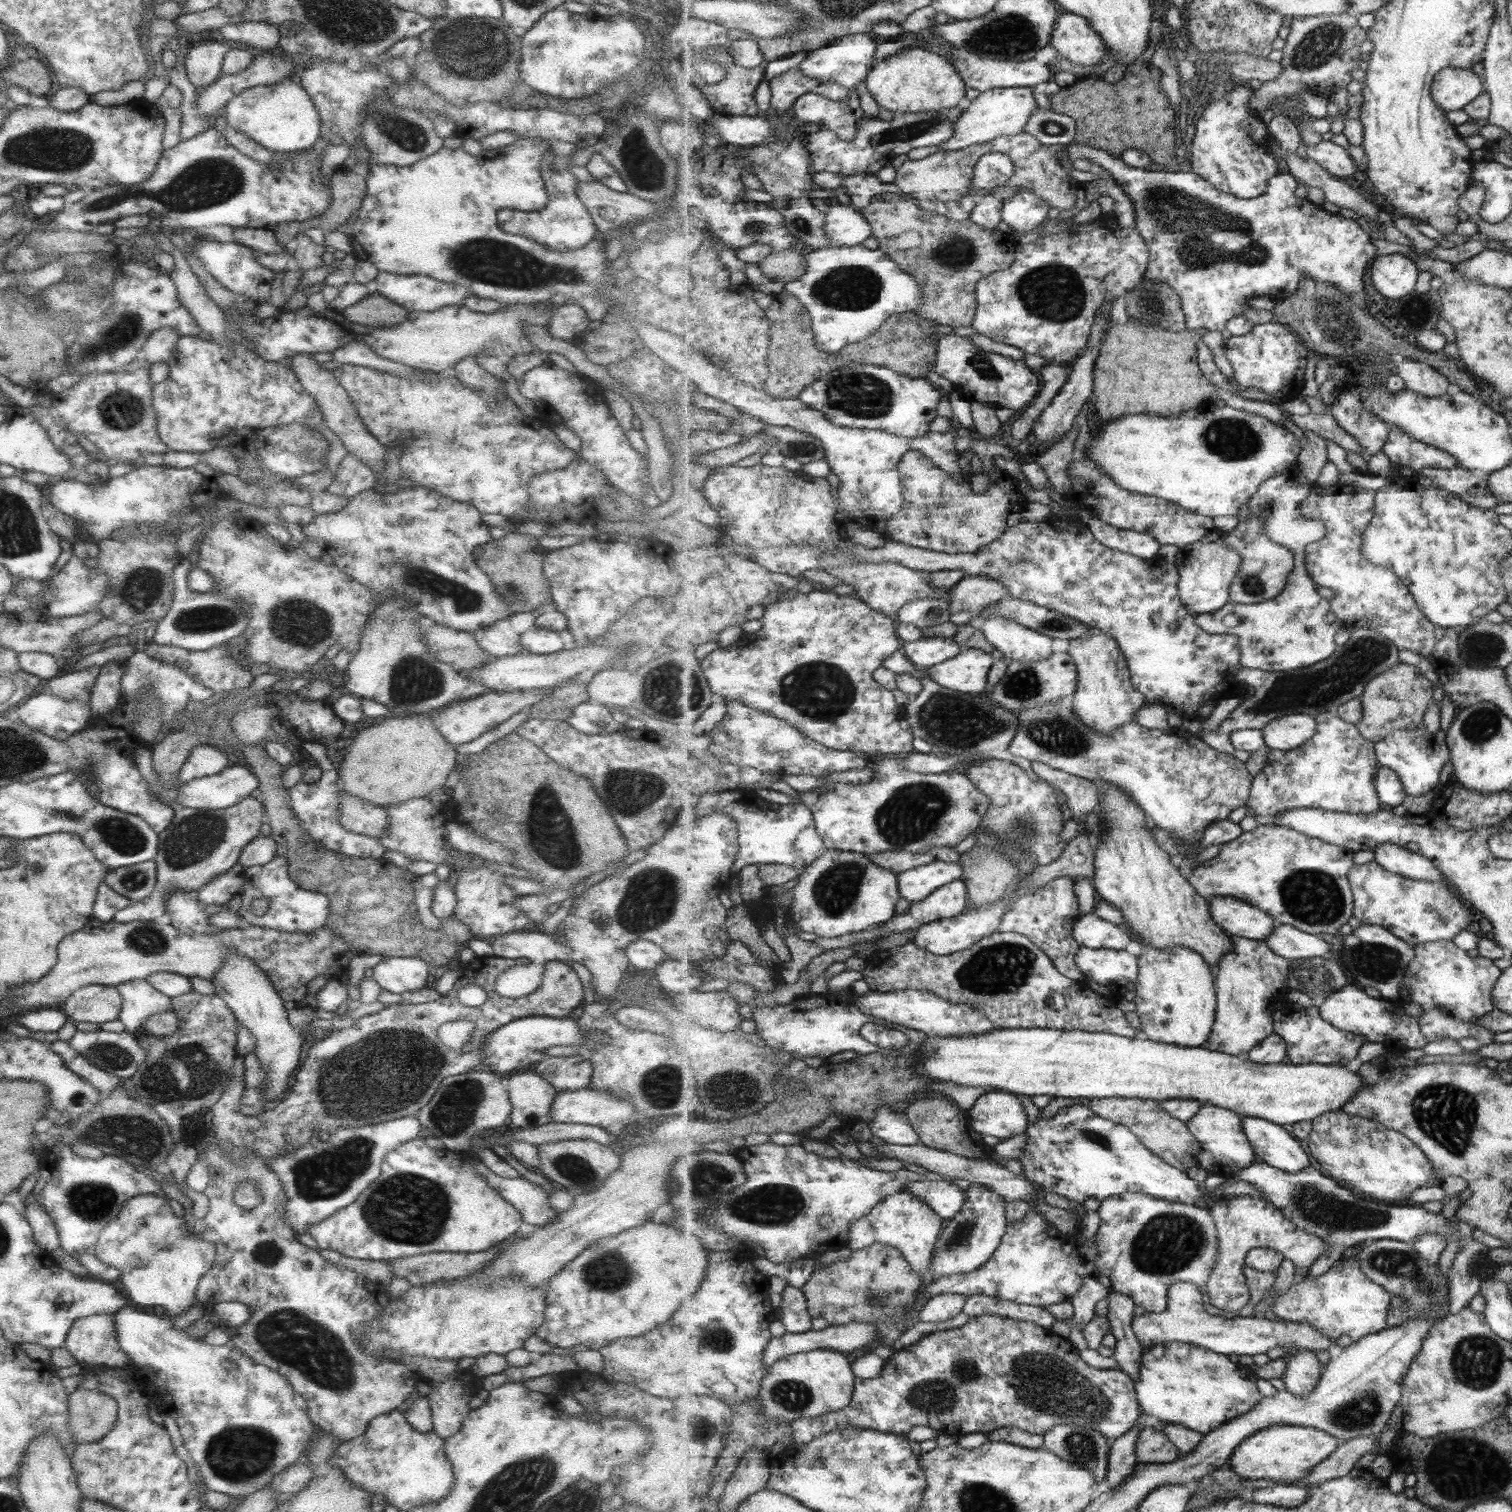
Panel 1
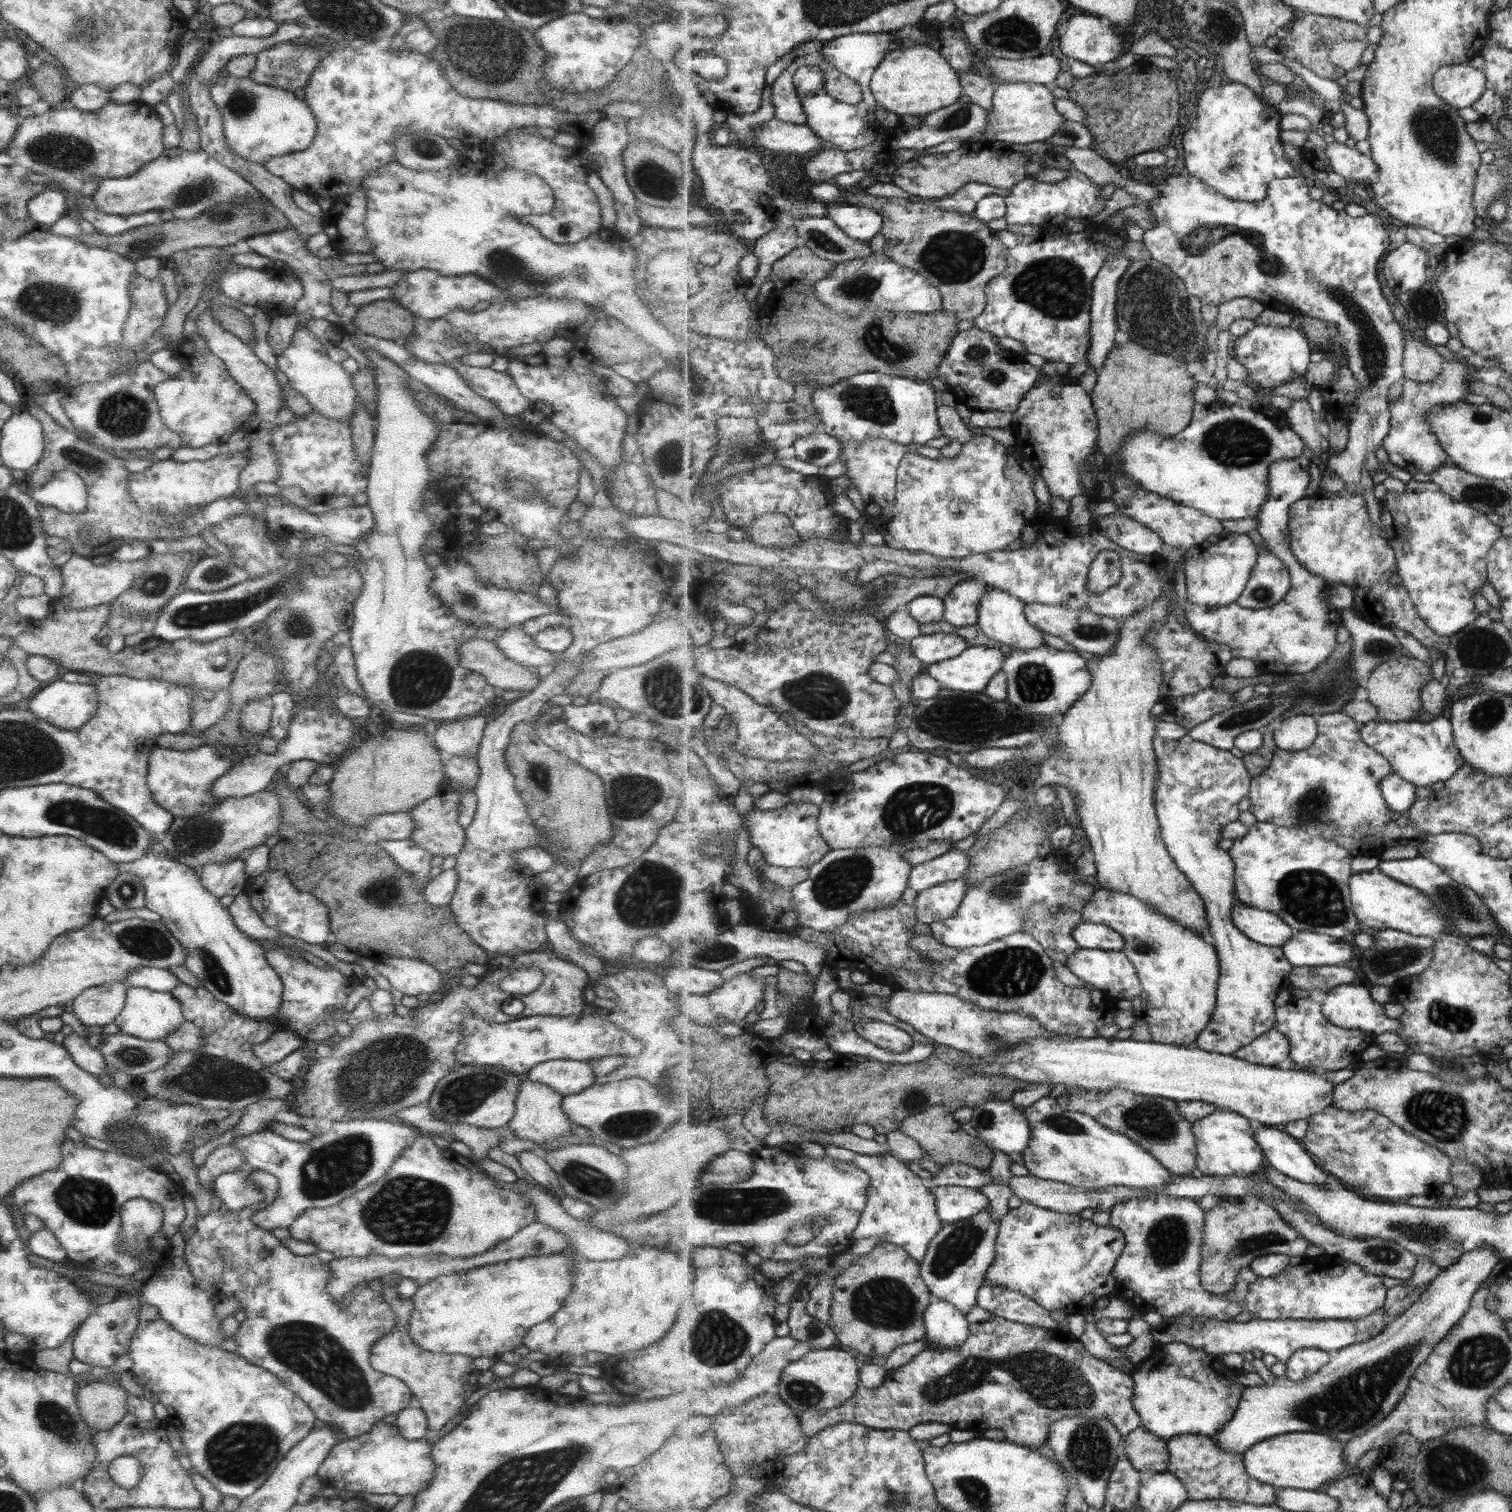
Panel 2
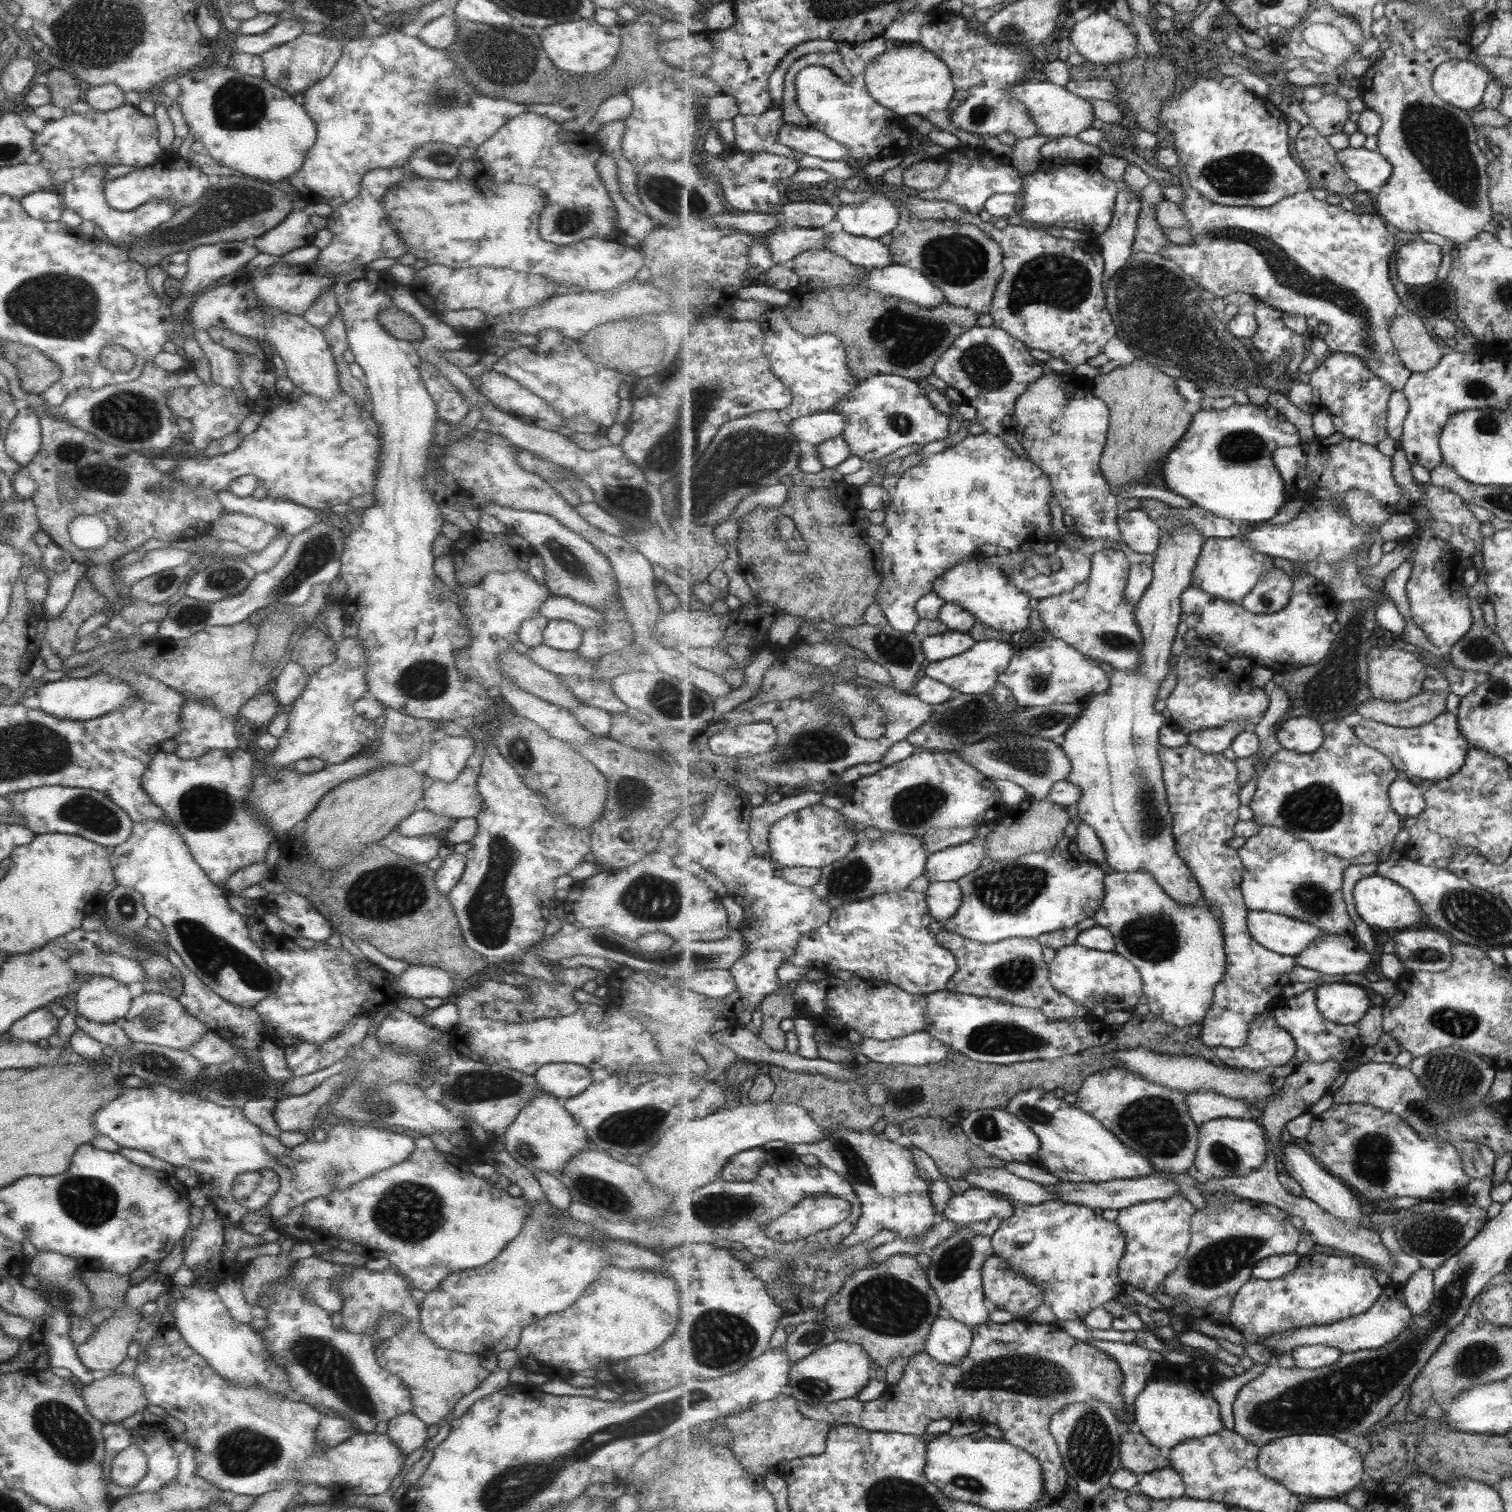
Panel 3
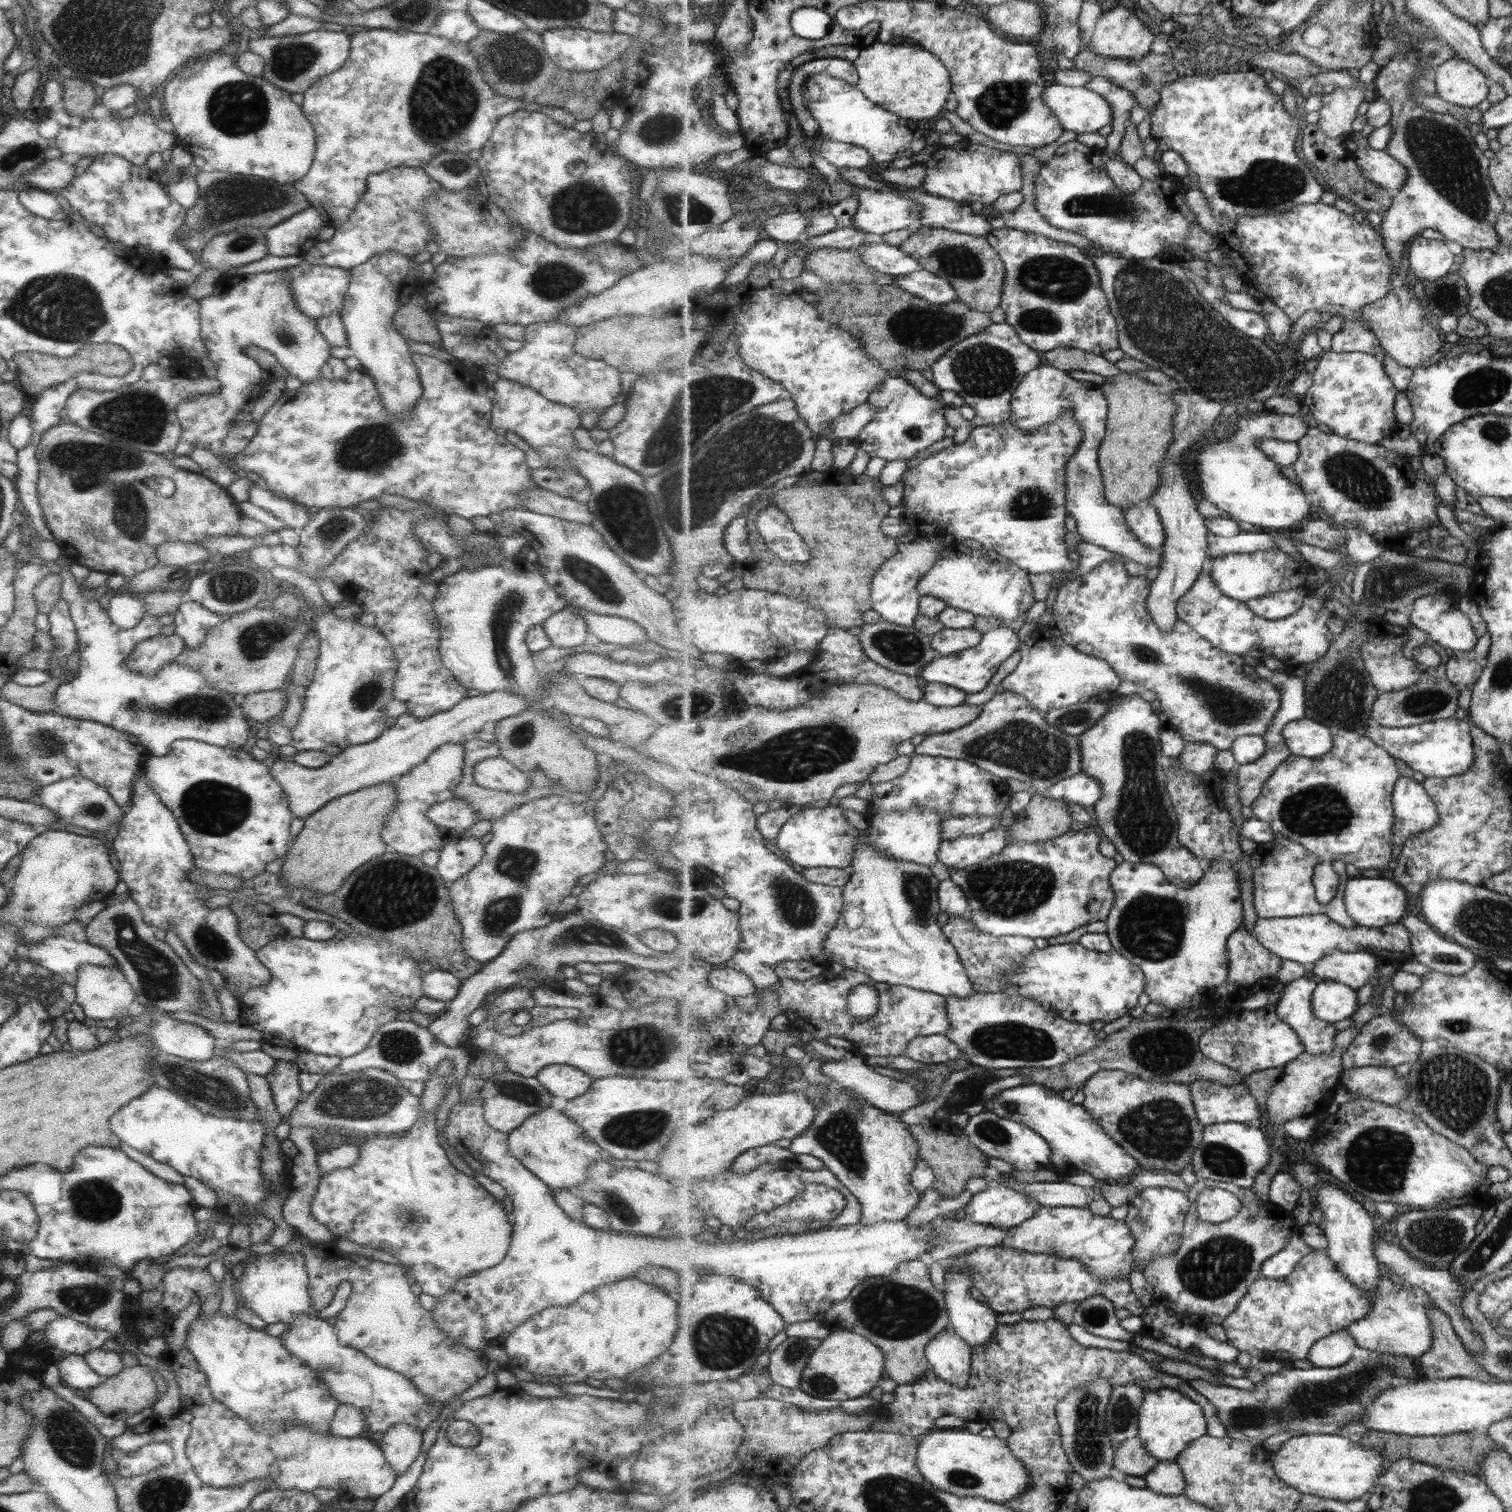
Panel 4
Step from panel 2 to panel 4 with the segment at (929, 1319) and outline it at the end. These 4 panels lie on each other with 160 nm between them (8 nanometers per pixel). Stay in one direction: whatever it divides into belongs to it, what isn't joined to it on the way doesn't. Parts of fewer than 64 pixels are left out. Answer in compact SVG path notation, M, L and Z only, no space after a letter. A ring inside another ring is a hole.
M953 1327L935 1336L926 1348L926 1356L932 1369L950 1383L967 1389L972 1371L972 1350L969 1344L959 1338Z

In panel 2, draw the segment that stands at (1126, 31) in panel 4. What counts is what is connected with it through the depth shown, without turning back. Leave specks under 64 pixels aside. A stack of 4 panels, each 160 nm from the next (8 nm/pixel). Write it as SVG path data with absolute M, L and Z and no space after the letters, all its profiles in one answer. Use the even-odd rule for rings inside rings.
M1075 14L1067 24L1066 33L1058 40L1063 55L1096 69L1111 65L1121 57L1123 38L1102 17Z

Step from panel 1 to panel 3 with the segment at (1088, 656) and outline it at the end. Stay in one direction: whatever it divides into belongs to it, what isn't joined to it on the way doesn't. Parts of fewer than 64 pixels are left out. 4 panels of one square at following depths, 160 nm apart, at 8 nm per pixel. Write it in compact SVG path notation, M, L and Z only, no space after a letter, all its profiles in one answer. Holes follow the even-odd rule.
M1182 522L1173 532L1165 530L1162 544L1155 553L1154 581L1145 592L1141 601L1136 604L1135 620L1138 622L1143 637L1142 653L1140 654L1140 671L1128 671L1106 666L1107 676L1111 686L1101 694L1093 695L1083 703L1084 709L1072 727L1059 740L1062 749L1072 764L1071 774L1066 778L1076 784L1083 792L1083 799L1077 803L1078 817L1091 827L1102 842L1107 871L1117 873L1135 873L1145 871L1155 877L1162 890L1183 906L1198 904L1204 898L1203 889L1195 879L1193 871L1179 856L1177 841L1175 841L1174 817L1167 803L1166 782L1164 781L1164 766L1160 758L1160 734L1168 724L1166 715L1155 710L1157 694L1161 682L1167 676L1171 648L1177 638L1177 626L1184 619L1181 598L1190 587L1193 573L1197 566L1204 536L1190 522Z

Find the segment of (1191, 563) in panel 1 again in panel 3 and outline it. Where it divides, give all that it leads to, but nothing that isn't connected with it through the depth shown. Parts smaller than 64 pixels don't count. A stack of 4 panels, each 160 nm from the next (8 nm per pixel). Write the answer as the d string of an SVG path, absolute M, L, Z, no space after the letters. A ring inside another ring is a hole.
M1242 535L1233 538L1210 538L1203 543L1190 586L1205 590L1207 594L1225 601L1242 603L1271 567L1274 567L1271 555L1255 550Z

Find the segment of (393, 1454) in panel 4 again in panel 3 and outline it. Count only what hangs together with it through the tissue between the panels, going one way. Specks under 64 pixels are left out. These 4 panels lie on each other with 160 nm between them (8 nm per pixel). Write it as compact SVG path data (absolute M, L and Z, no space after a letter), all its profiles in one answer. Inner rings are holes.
M412 1413L399 1414L387 1421L385 1434L391 1439L392 1444L407 1456L423 1444L427 1438L426 1428L427 1426Z

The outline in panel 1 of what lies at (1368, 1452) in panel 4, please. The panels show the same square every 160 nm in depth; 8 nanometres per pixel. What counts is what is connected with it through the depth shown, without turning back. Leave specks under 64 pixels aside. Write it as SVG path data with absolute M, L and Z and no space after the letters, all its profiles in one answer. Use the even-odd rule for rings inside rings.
M1275 1425L1259 1430L1235 1449L1230 1456L1232 1469L1249 1479L1267 1479L1294 1484L1312 1473L1313 1467L1326 1461L1343 1441L1327 1431L1310 1426Z

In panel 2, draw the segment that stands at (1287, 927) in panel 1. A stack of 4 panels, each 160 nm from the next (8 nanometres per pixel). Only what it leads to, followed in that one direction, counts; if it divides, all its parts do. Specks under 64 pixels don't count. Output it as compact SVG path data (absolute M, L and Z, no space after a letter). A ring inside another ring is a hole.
M1299 931L1282 949L1295 966L1339 966L1353 958L1353 947L1327 934Z

